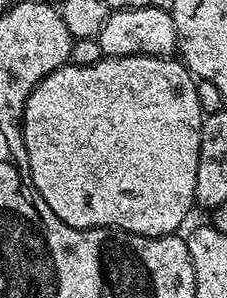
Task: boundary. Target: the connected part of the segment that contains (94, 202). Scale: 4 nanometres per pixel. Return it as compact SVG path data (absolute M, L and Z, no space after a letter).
M108 56L93 66L77 66L66 63L43 79L29 94L23 111L23 141L29 158L29 170L33 186L45 198L49 210L74 228L119 228L138 236L169 236L180 231L183 219L195 204L197 186L197 162L201 146L201 126L204 112L197 102L197 80L179 58L166 56Z

